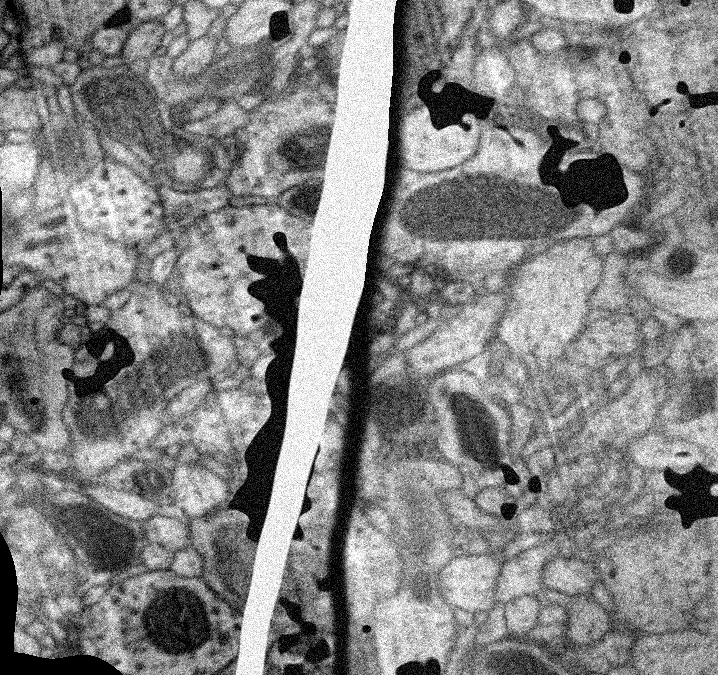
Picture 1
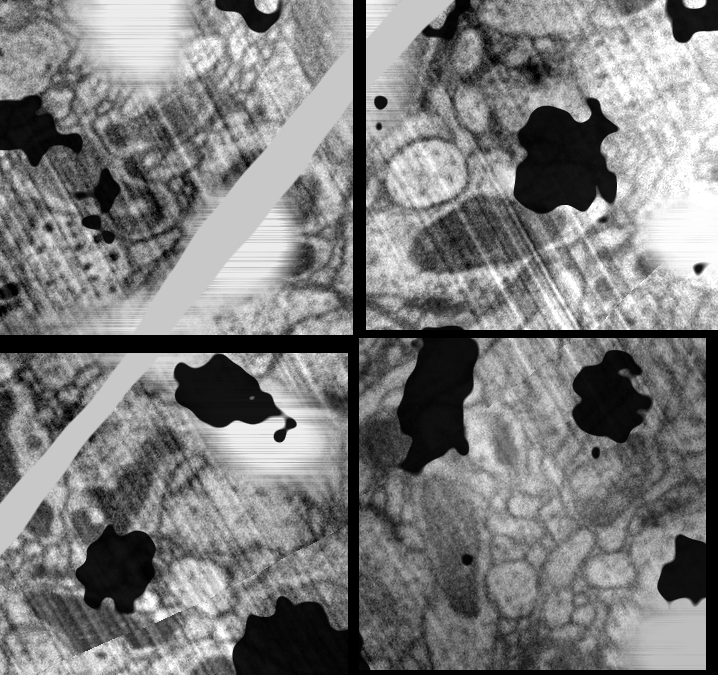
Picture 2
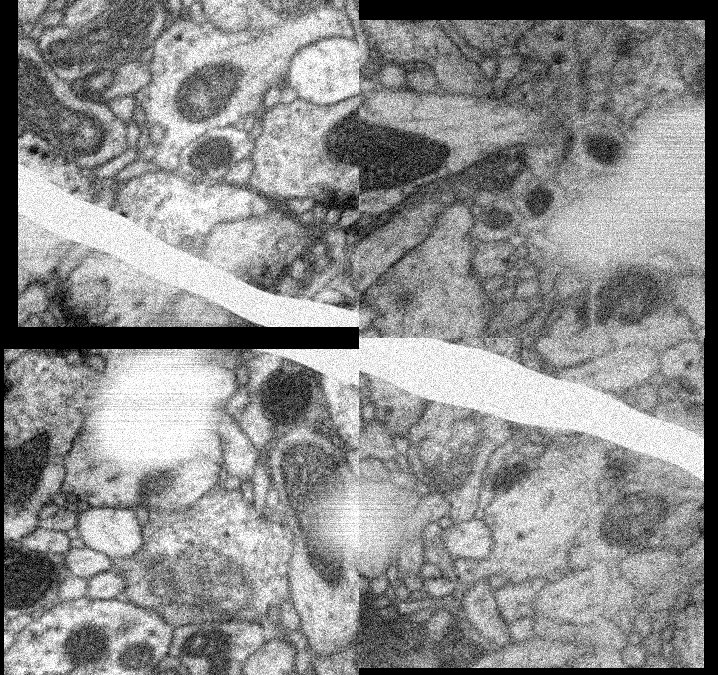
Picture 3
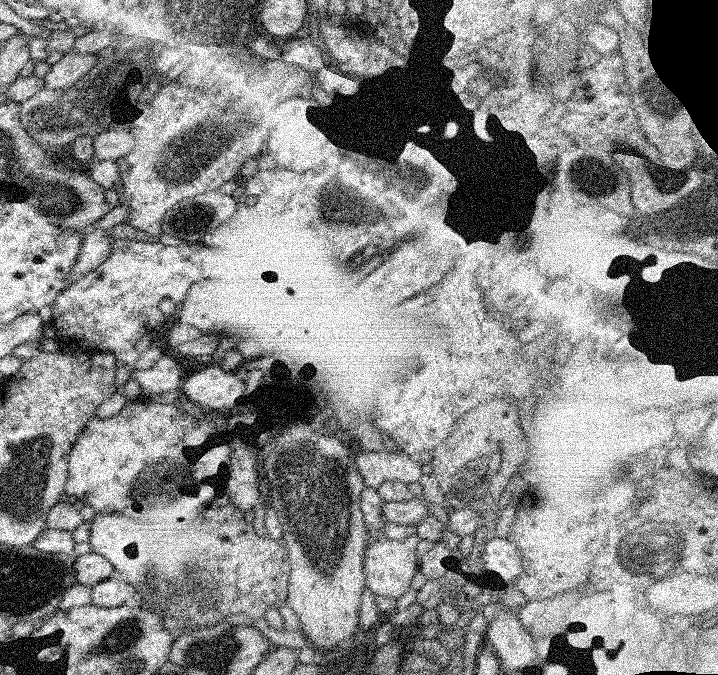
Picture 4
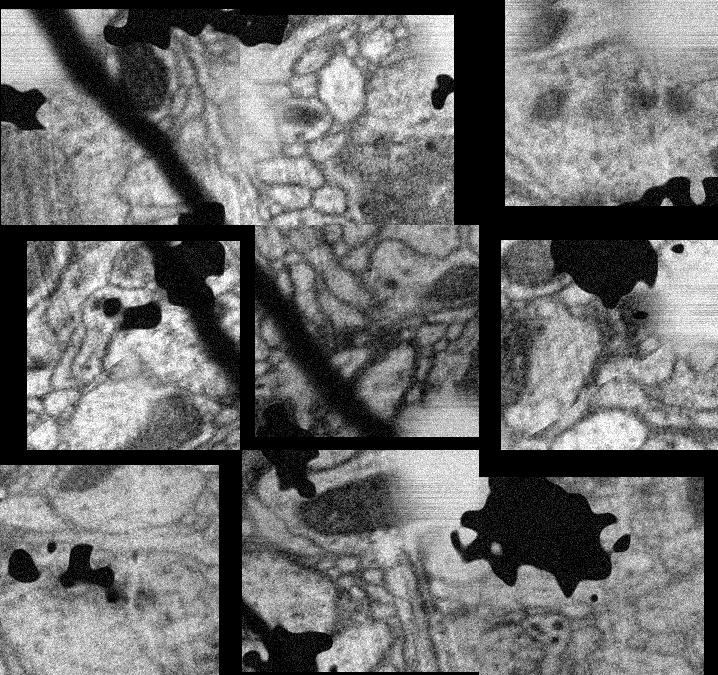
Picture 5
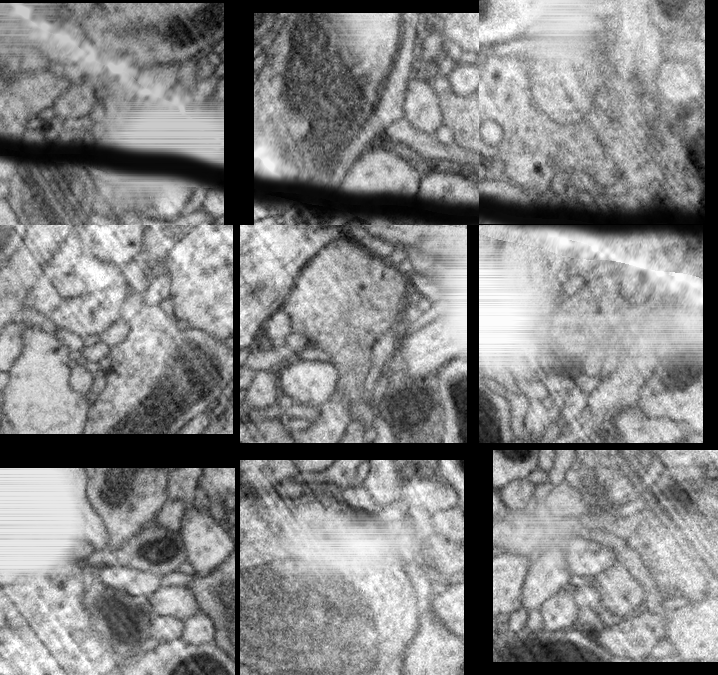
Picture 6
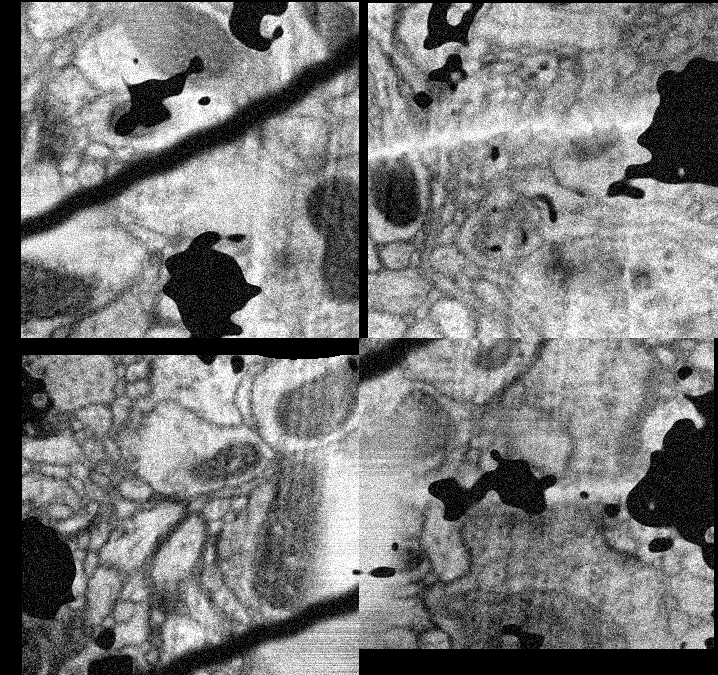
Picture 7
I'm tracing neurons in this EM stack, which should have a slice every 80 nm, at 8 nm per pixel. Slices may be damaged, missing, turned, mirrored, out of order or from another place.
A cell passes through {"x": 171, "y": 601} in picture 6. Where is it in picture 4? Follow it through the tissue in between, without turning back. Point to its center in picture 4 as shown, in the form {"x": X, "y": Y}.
{"x": 89, "y": 569}

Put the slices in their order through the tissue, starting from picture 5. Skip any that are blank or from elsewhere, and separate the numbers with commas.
5, 7, 6, 1, 2, 3, 4

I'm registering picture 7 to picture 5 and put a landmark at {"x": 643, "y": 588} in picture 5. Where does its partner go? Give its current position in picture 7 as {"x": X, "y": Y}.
{"x": 626, "y": 23}

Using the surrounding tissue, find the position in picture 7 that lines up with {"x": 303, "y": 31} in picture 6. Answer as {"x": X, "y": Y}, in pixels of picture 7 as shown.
{"x": 291, "y": 475}

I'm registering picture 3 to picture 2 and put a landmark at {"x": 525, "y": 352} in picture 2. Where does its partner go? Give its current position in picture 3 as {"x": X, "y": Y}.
{"x": 427, "y": 272}

